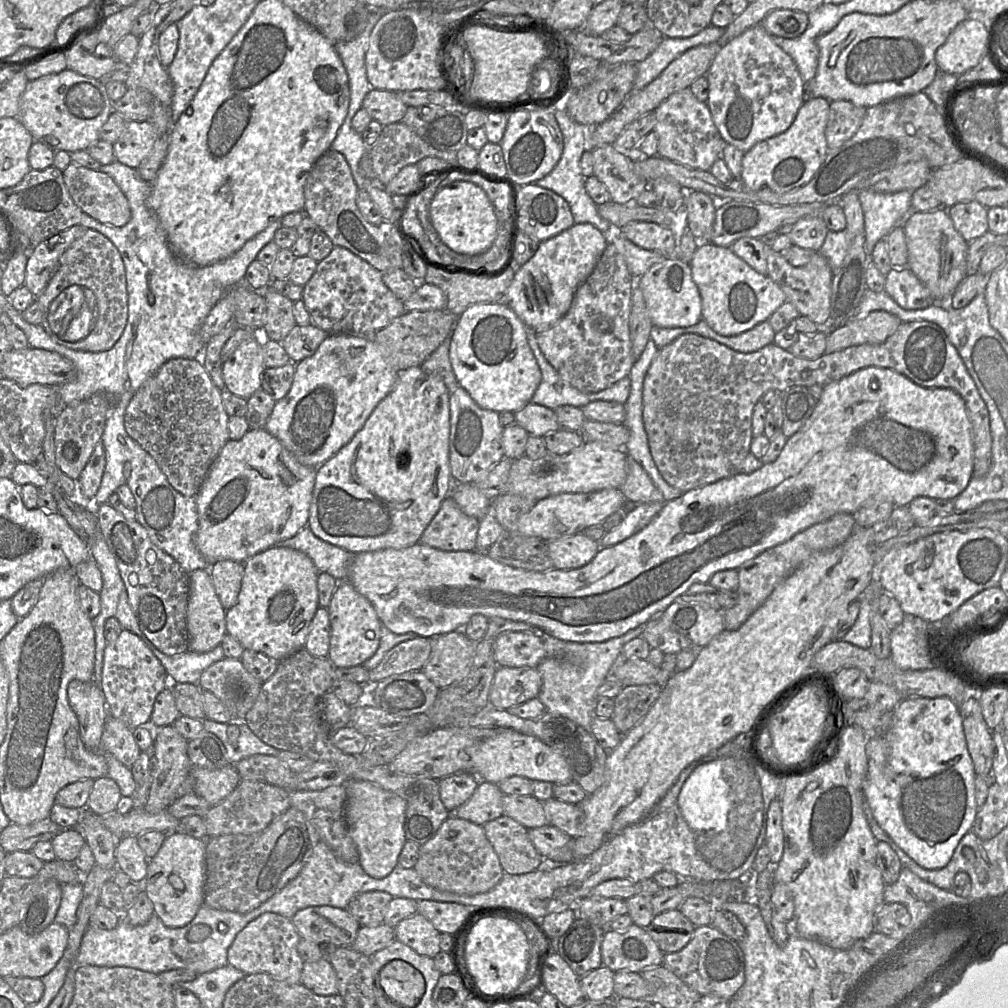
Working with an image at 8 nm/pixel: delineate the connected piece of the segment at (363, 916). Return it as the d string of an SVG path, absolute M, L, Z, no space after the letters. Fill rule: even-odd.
M384 891L364 892L355 896L346 910L360 926L378 926L383 923L387 906L392 896Z

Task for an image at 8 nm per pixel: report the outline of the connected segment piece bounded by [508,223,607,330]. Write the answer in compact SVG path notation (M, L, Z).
M573 224L558 235L539 243L533 257L524 265L515 267L515 275L508 289L509 306L523 323L534 330L544 330L559 321L569 310L577 289L593 272L607 246L607 239L594 225Z

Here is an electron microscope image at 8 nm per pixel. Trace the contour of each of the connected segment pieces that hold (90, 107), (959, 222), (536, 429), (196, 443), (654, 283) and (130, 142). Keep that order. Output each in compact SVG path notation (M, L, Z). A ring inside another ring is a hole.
M65 69L29 81L20 99L17 118L39 141L54 150L69 153L86 150L99 139L102 126L112 113L112 101L106 86L98 79Z
M976 201L957 203L947 209L955 229L966 242L988 231L987 208Z
M528 403L514 415L515 423L532 436L543 437L561 429L554 410L542 405Z
M174 358L164 363L135 392L125 410L125 429L157 462L168 482L186 497L196 496L221 449L230 439L227 414L219 390L200 359Z
M666 258L654 264L638 279L652 325L660 328L689 327L702 319L702 301L692 279L690 265L679 258Z
M129 121L123 134L113 143L115 160L137 169L152 150L159 135L147 121Z

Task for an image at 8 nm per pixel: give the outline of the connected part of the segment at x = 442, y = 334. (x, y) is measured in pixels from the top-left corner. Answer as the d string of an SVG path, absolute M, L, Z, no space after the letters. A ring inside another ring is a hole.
M447 310L409 311L377 331L373 340L389 365L401 372L420 366L448 336L451 337L456 321L457 316Z

